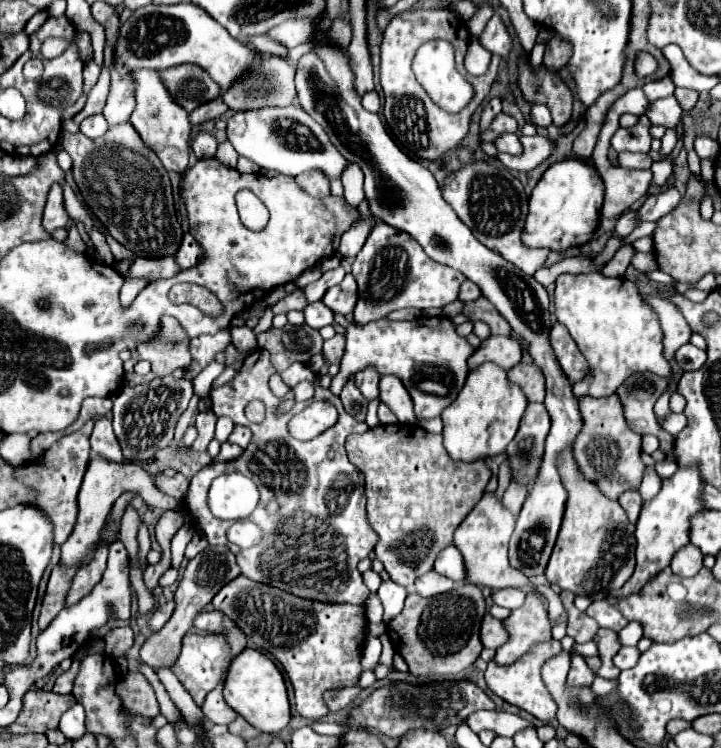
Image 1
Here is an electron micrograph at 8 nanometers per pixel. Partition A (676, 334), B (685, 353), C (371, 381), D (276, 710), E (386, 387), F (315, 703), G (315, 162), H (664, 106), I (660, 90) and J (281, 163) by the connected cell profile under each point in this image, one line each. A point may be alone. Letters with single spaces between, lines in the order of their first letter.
A
B
C
D
E
F
G J
H
I

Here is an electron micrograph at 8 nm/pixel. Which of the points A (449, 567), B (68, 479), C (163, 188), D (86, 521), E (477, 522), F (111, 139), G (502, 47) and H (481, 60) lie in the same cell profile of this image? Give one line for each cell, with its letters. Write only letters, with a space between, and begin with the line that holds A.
A
B
C F
D
E
G
H

